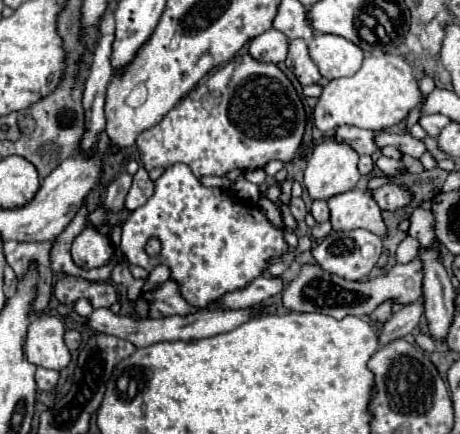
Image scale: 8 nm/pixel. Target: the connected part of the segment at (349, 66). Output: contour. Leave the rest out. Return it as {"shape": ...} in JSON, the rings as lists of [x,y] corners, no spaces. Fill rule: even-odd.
{"shape":[[[318,32],[308,42],[308,50],[320,74],[328,80],[356,74],[364,60],[364,54],[356,44],[336,34]]]}

